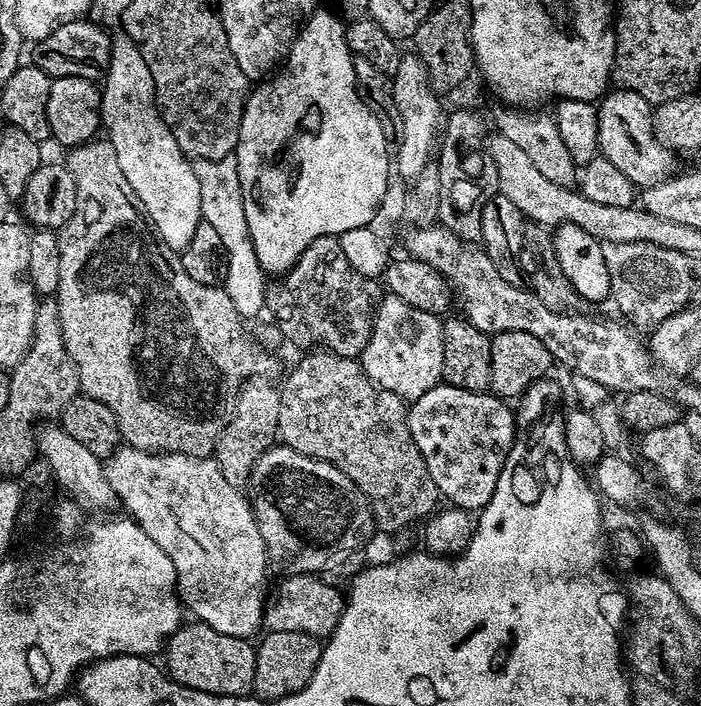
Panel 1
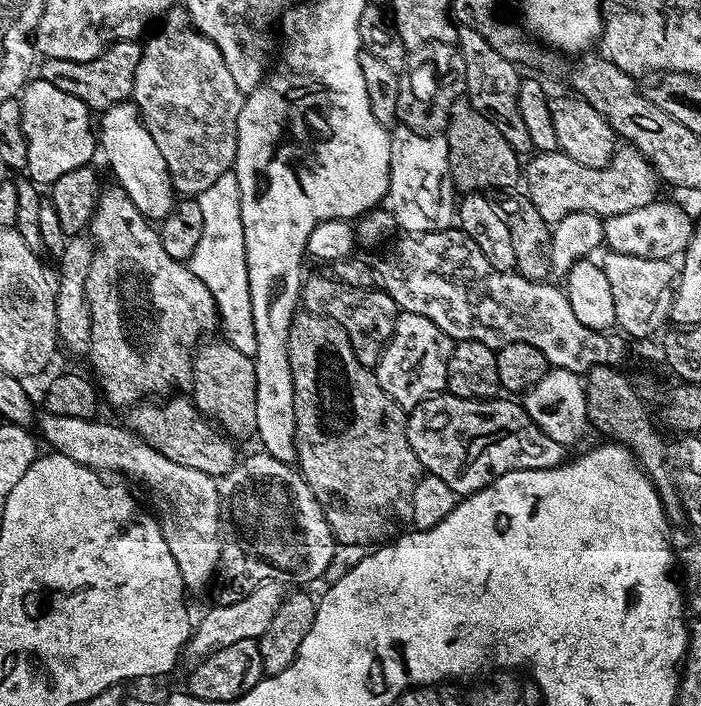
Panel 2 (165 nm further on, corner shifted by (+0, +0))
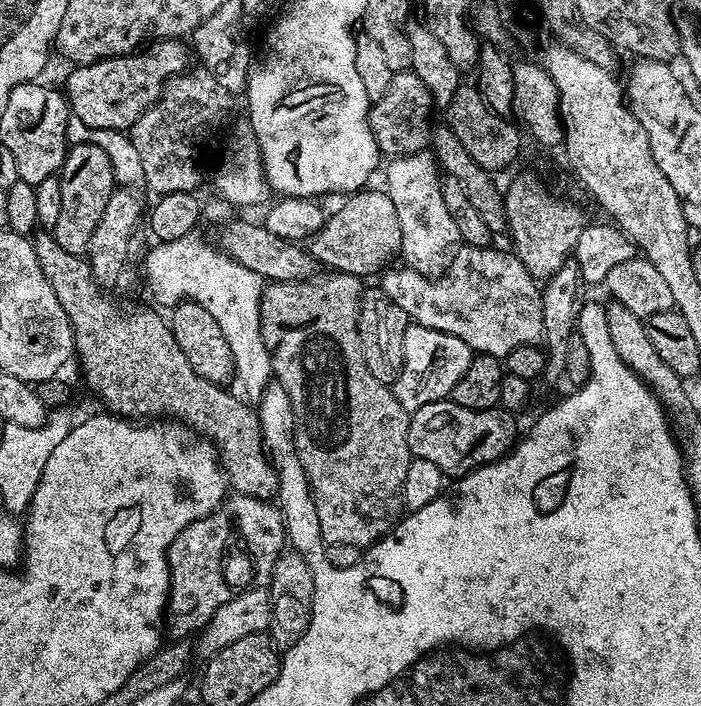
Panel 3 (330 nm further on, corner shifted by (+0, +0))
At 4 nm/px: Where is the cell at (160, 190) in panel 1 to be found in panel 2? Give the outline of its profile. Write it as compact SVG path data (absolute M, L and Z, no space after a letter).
M135 103L115 104L99 113L98 144L116 175L115 183L126 192L141 214L151 222L165 220L177 202L178 193L172 186L166 160L154 138L150 138L150 130L146 130Z

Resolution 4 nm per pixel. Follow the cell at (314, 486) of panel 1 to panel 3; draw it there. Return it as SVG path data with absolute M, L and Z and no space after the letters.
M229 495L209 516L201 520L195 520L190 526L182 529L168 548L168 583L170 587L168 589L168 613L166 620L167 623L172 623L173 630L177 632L176 636L184 638L188 636L186 635L187 632L194 631L193 633L195 633L197 630L203 629L204 625L210 622L210 618L214 618L214 614L218 609L226 606L226 602L230 602L230 598L234 598L240 592L244 592L248 588L268 588L272 578L272 568L276 564L276 559L285 551L285 548L286 533L284 531L284 518L280 515L279 507L275 503L261 500L258 496Z

